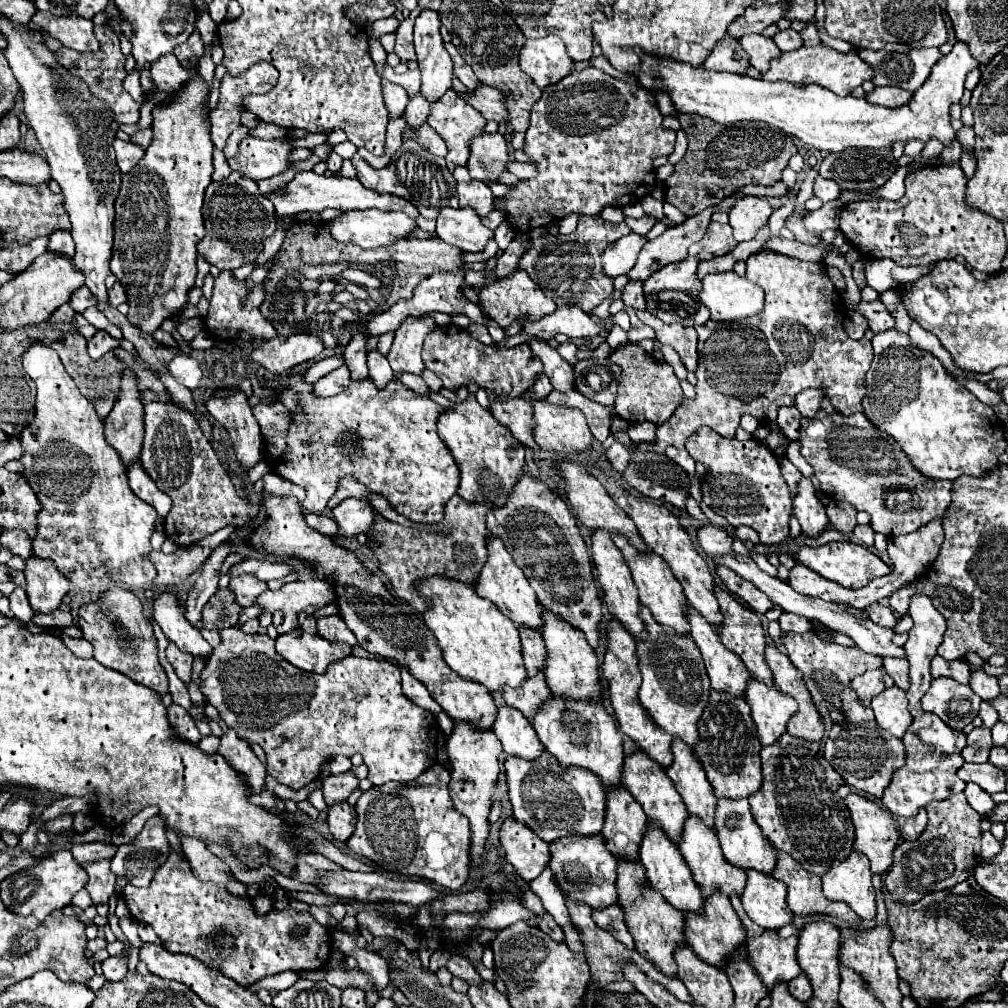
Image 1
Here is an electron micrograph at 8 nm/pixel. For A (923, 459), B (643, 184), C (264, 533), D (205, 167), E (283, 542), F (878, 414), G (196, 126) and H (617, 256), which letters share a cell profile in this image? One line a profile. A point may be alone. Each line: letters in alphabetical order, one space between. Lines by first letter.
A F
B
C E
D G
H

